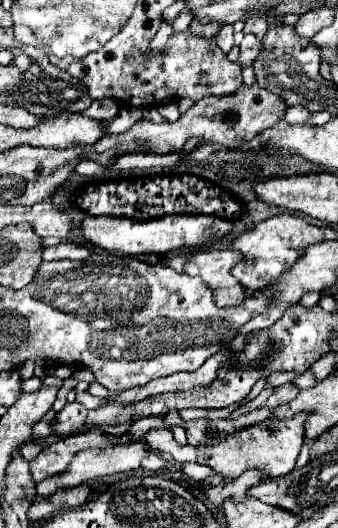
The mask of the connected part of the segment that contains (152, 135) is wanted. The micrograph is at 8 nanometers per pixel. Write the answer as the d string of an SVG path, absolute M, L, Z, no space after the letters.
M241 85L241 89L235 95L227 95L227 97L203 97L199 103L195 103L185 115L181 115L179 121L175 123L161 123L155 125L147 119L137 121L131 129L125 133L118 135L107 135L102 137L95 144L95 151L101 153L110 148L115 148L120 153L134 153L139 142L147 141L147 145L151 147L153 153L169 153L169 151L177 151L183 147L183 143L189 137L201 137L205 143L219 143L223 147L239 147L241 141L251 141L255 135L259 135L263 129L273 127L277 121L283 119L287 107L283 105L283 101L261 89L259 85L251 85L245 87Z

